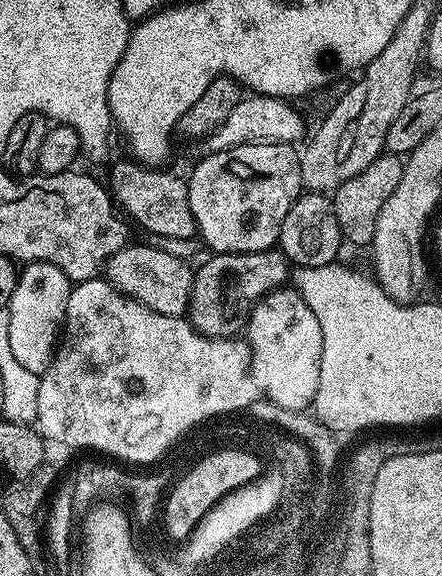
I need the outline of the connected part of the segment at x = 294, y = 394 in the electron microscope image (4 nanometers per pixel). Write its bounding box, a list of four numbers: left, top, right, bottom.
[243,288,323,408]

